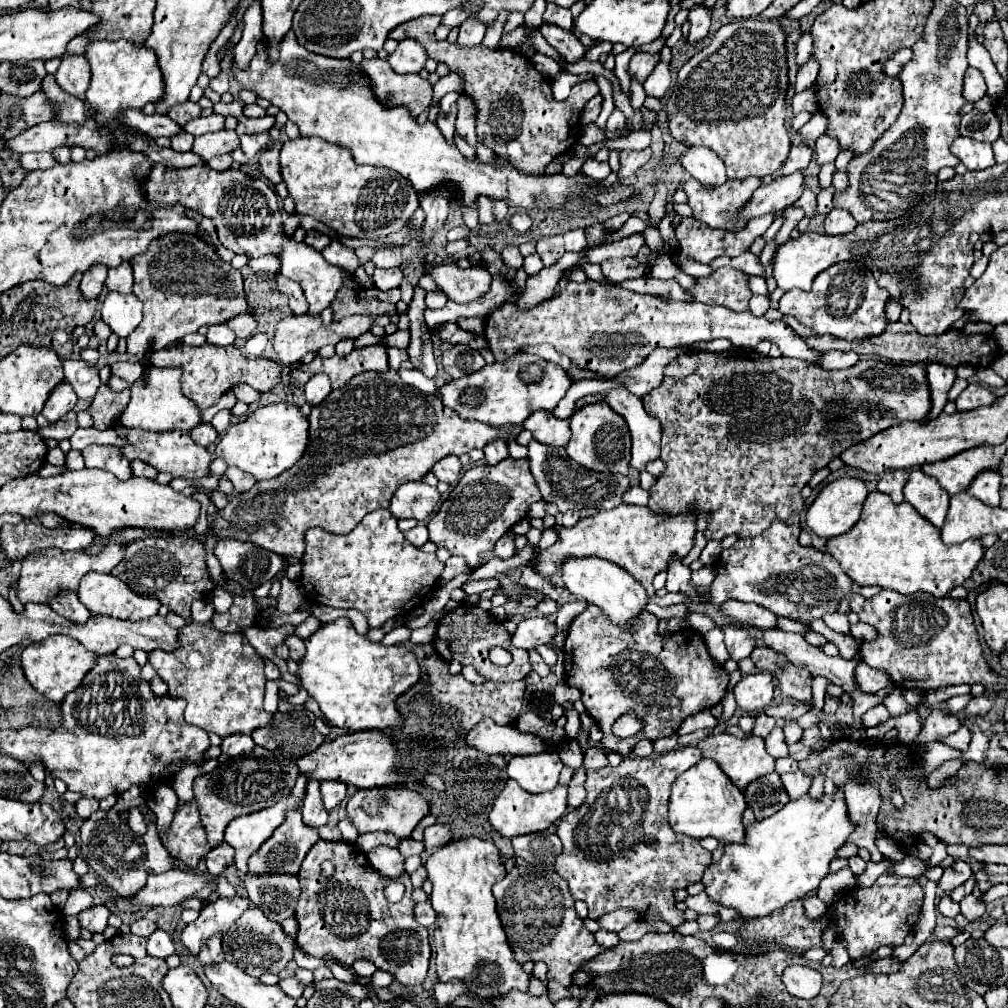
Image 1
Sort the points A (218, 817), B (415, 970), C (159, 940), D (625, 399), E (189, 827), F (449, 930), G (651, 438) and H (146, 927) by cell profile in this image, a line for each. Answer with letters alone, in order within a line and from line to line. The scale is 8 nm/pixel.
A
B
C
D G
E
F
H

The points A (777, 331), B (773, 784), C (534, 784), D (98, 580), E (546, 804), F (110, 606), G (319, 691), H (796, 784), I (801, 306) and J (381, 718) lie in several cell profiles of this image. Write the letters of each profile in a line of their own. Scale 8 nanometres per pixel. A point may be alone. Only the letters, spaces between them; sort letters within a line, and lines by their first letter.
A
B
C
D F
E
G J
H
I

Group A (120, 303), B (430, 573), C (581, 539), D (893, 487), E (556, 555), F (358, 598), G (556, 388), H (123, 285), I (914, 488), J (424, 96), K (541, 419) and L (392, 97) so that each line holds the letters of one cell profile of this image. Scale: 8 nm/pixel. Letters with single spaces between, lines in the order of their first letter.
A
B F
C E
D
G
H
I
J L
K

